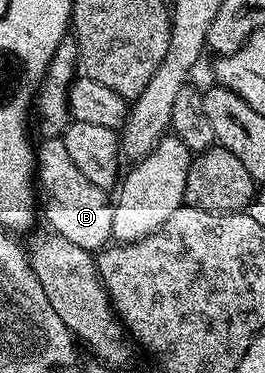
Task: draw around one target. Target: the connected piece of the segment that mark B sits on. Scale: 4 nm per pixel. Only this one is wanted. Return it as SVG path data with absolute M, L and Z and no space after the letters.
M48 137L37 145L37 201L41 206L41 217L48 221L57 235L77 243L77 247L99 251L112 240L113 211L115 210L108 190L89 183L85 175L69 159L68 148L62 137Z

